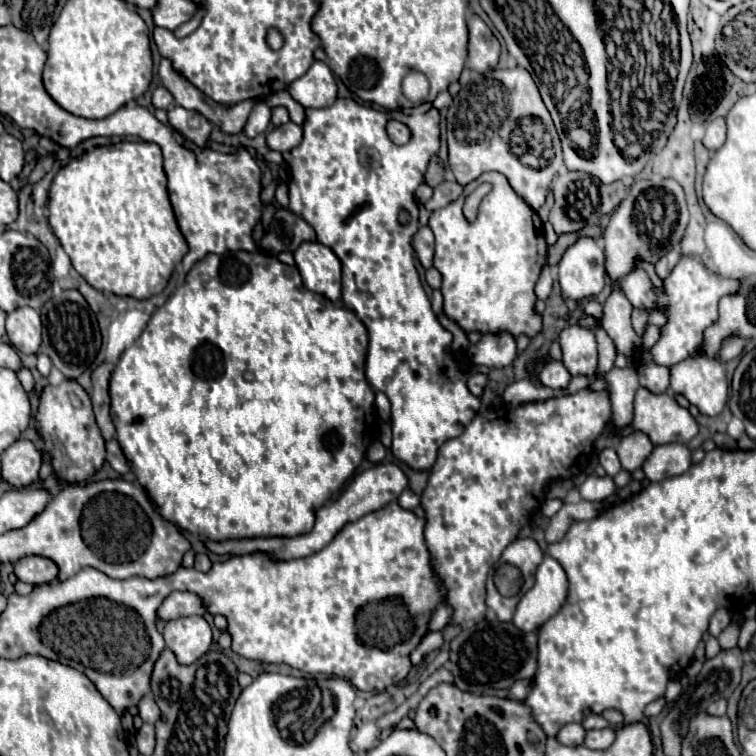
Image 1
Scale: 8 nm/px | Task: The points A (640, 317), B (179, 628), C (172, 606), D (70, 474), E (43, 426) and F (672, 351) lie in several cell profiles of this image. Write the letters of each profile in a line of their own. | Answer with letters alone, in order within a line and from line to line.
A
B
C
D E
F

